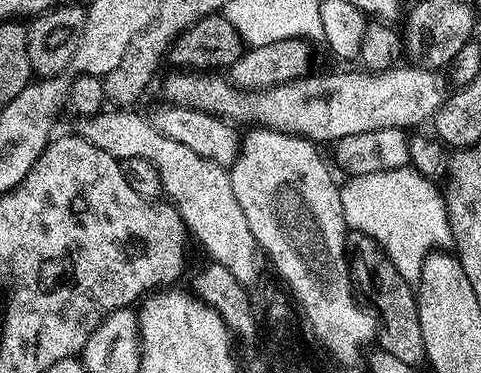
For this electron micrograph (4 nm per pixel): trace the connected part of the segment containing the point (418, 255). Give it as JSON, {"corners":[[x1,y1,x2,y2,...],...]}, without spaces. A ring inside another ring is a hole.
{"corners":[[411,165,390,172,370,172,370,176,348,178,340,186,344,225,375,240,398,268,398,276,419,283,422,264,429,254,453,245,452,229,445,199,433,183]]}

